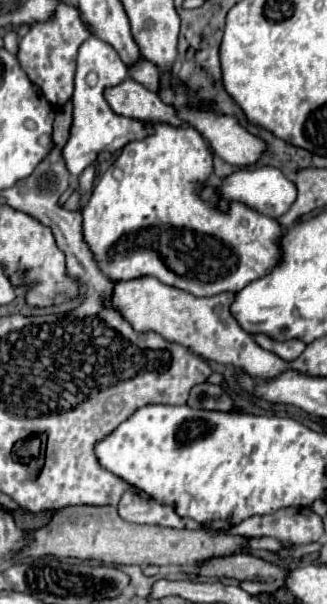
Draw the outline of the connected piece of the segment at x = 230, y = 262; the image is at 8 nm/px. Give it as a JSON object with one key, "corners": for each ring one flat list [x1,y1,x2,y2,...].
{"corners":[[144,122,144,126,154,126,154,132,142,140,128,142,122,148,116,162,100,178,82,210,84,238,90,244,100,270,116,282,154,276,160,282,186,290,198,298,216,296,220,292,238,292,250,282,272,272,282,260,280,240,284,236,284,228,280,222,238,202,228,214,214,212,206,200,198,198,198,194,202,194,202,182,206,182,214,172,210,148,198,130,186,122,180,122,180,126]]}

